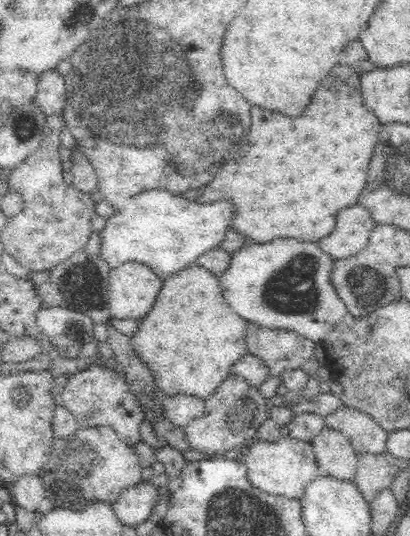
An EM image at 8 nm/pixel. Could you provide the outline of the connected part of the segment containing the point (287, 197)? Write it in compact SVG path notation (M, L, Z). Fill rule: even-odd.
M340 66L334 72L342 74L346 84L340 90L332 88L332 92L330 88L320 86L300 116L286 116L251 105L252 128L248 146L238 153L240 158L236 158L236 162L228 162L220 168L220 174L206 185L197 200L207 203L233 200L238 205L233 228L259 243L276 237L294 236L305 241L320 241L328 236L336 228L338 212L345 206L358 203L366 188L370 160L383 125L378 113L368 107L362 95L360 74L352 72L348 66Z

